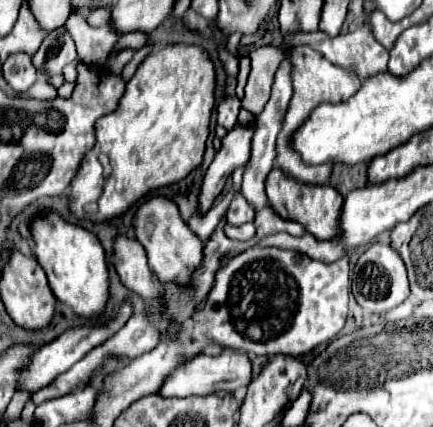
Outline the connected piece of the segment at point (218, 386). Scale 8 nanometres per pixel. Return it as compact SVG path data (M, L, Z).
M224 350L218 358L214 356L206 356L206 354L200 354L196 356L194 360L190 362L184 362L180 364L178 368L174 368L164 384L160 386L160 396L168 398L168 396L190 396L190 394L196 394L196 396L206 396L206 394L212 394L212 392L234 392L236 388L242 388L242 386L248 386L252 380L252 364L250 364L250 358L242 352L234 352L234 350Z

